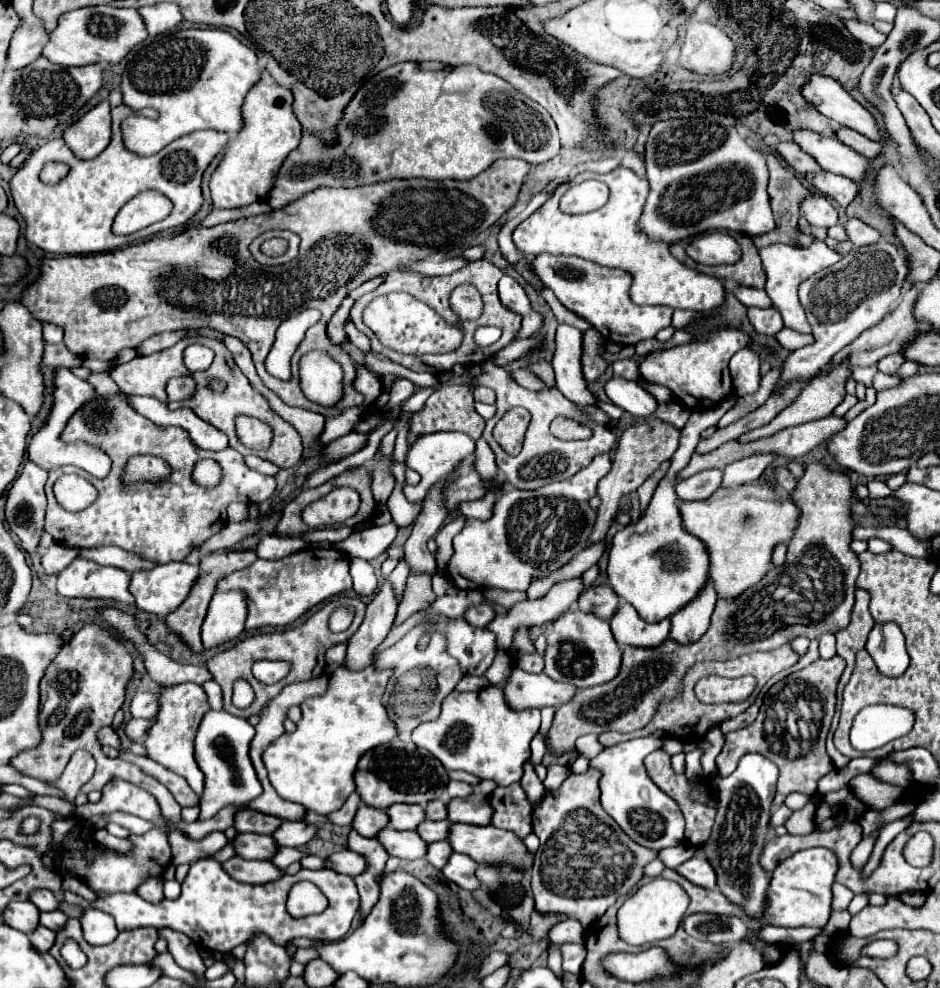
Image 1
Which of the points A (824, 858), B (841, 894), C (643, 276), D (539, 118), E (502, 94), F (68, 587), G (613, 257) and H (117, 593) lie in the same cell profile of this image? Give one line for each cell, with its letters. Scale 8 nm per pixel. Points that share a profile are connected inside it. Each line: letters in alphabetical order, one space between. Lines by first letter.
A
B
C G
D E
F H

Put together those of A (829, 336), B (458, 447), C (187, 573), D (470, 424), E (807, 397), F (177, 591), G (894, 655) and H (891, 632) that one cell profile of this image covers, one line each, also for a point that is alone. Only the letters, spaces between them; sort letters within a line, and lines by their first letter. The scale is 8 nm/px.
A
B
C F
D
E
G H

